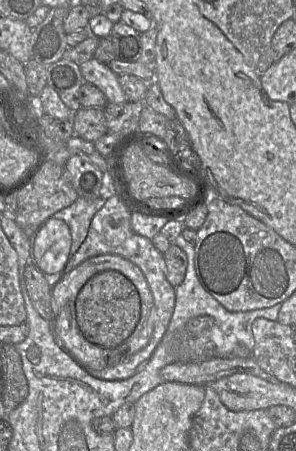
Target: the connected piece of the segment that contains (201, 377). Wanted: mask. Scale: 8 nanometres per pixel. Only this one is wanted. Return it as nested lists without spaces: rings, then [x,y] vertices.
[[[212,357],[199,362],[172,363],[163,367],[160,374],[165,382],[203,386],[233,374],[249,374],[273,384],[280,382],[275,376],[261,369],[252,357]]]

